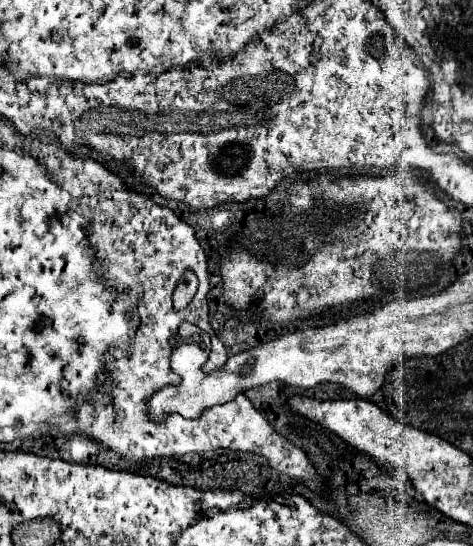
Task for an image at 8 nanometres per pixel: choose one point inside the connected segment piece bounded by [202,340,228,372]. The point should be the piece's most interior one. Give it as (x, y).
(211, 365)

